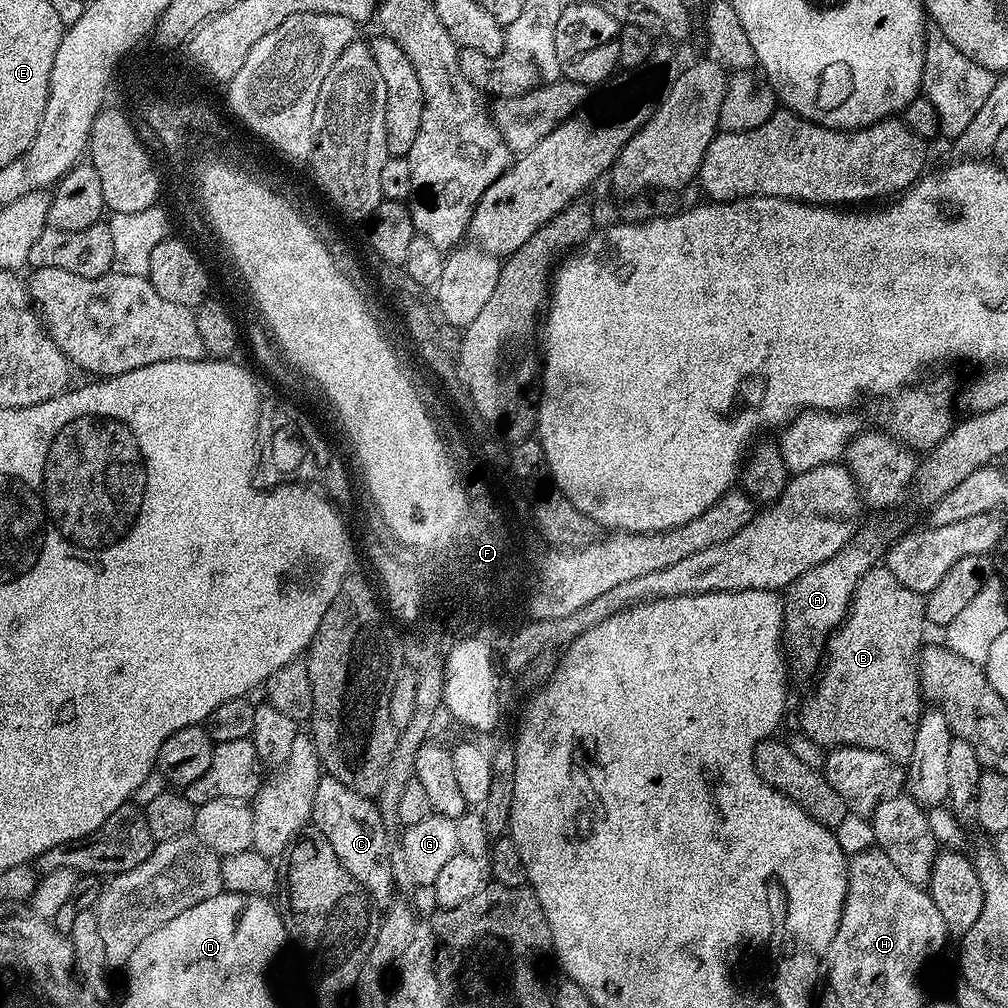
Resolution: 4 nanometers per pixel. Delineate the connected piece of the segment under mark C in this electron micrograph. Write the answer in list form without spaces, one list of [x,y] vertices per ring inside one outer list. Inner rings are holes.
[[[327,774],[321,775],[318,790],[314,790],[314,806],[311,823],[316,824],[315,831],[334,846],[334,854],[338,854],[338,862],[346,866],[350,878],[362,886],[362,890],[373,905],[388,906],[394,900],[394,881],[392,879],[392,863],[388,857],[389,829],[384,827],[384,819],[379,807],[369,797],[350,790],[350,786],[342,786],[338,778]]]

